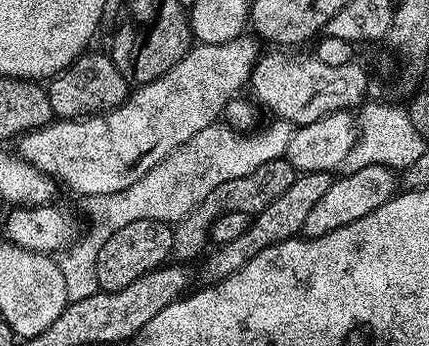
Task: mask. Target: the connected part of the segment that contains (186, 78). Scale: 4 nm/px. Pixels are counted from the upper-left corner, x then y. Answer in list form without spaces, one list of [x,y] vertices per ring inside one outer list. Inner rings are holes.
[[[257,37],[233,38],[224,44],[194,44],[178,63],[164,76],[151,82],[143,82],[131,93],[124,104],[106,114],[92,114],[89,118],[64,118],[51,120],[47,126],[21,135],[17,139],[16,153],[32,168],[44,172],[55,183],[75,190],[78,196],[100,196],[126,190],[140,180],[156,164],[160,164],[176,148],[180,148],[196,132],[204,132],[212,123],[225,115],[229,102],[239,97],[238,89],[245,87],[260,57],[260,42]]]

